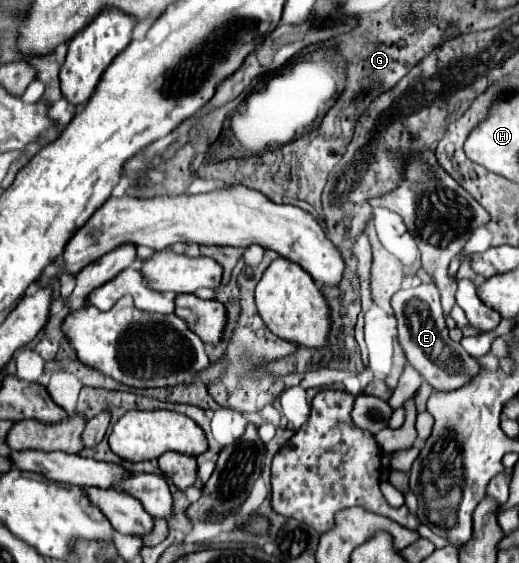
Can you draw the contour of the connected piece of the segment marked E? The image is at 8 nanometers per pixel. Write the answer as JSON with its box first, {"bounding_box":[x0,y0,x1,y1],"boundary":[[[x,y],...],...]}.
{"bounding_box":[392,285,480,391],"boundary":[[[420,285],[416,289],[398,291],[392,297],[392,309],[398,319],[398,341],[408,363],[434,391],[454,391],[476,377],[476,371],[480,371],[480,361],[470,357],[460,343],[454,343],[448,337],[444,311],[440,305],[440,291],[436,285]]]}

